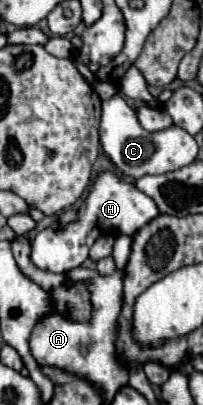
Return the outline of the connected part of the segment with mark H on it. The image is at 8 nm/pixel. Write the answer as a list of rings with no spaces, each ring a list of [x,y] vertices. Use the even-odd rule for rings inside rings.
[[[101,171],[89,189],[85,203],[79,207],[79,221],[61,225],[58,221],[35,235],[31,241],[31,261],[51,273],[69,273],[87,261],[87,253],[93,243],[103,235],[127,235],[131,237],[139,227],[147,225],[159,215],[155,201],[143,191],[135,189],[133,183],[127,183],[119,177],[117,171]]]

